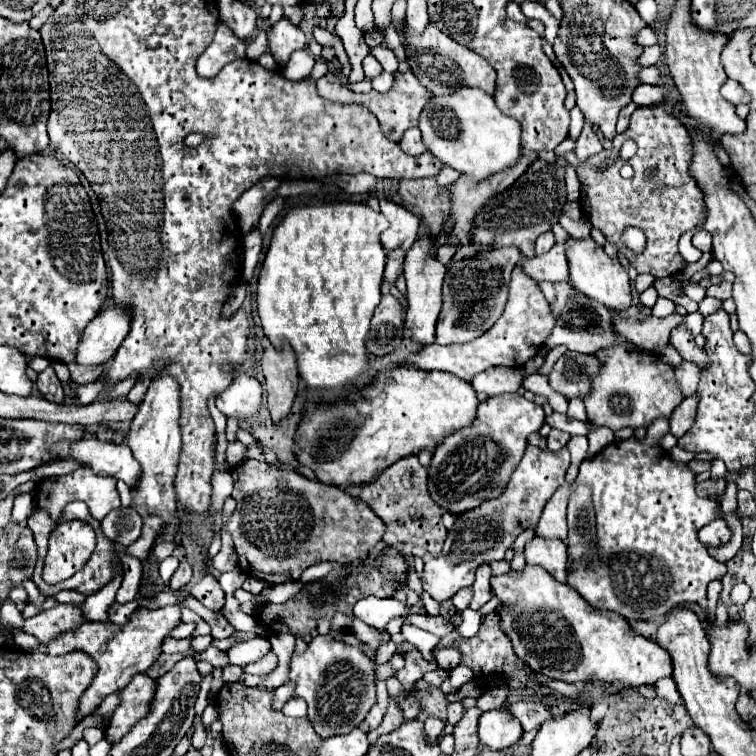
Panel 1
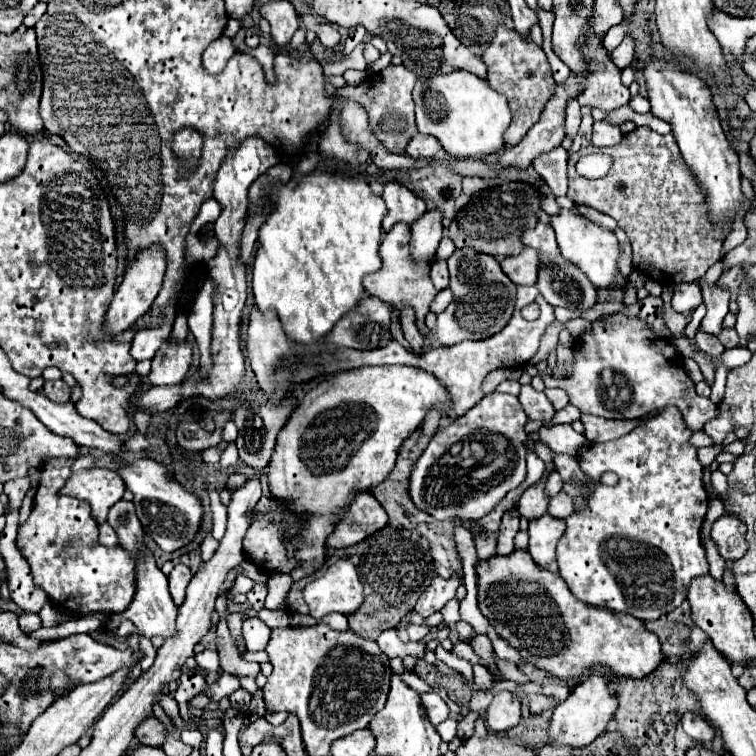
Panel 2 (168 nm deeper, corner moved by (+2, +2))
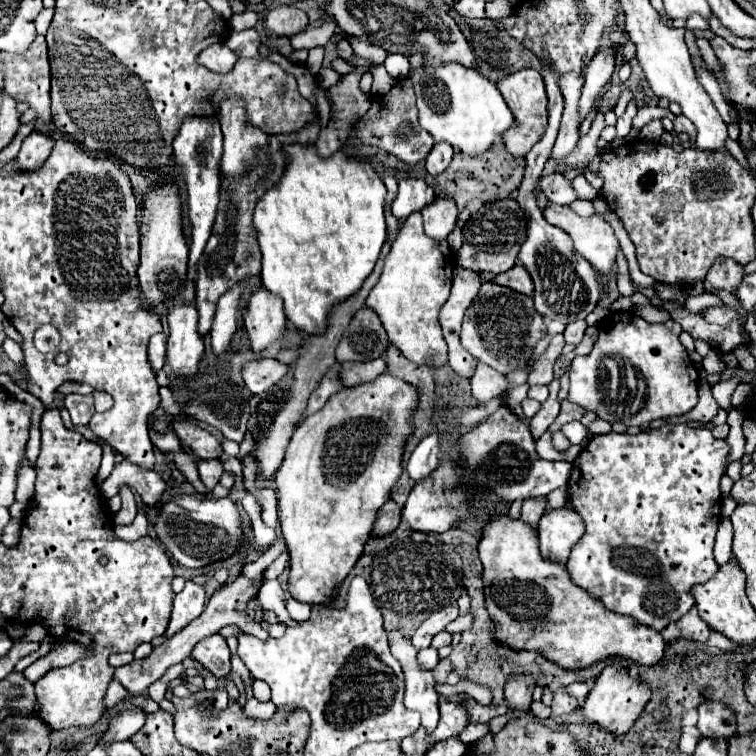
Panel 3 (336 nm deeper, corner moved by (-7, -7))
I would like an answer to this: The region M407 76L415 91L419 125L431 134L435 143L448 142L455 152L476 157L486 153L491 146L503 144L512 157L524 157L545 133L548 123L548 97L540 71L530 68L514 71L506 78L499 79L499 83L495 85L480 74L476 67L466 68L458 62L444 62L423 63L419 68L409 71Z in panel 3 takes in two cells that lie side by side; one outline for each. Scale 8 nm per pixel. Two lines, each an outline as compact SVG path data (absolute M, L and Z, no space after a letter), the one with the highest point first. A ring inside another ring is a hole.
M458 62L423 63L407 76L415 91L419 125L431 134L435 143L448 142L455 152L476 157L501 144L503 133L514 126L514 115L497 85L476 67L466 68Z
M527 68L514 71L506 78L499 79L496 85L515 118L514 126L503 133L501 144L512 154L512 157L524 157L533 145L539 142L548 123L548 97L544 80L540 71Z

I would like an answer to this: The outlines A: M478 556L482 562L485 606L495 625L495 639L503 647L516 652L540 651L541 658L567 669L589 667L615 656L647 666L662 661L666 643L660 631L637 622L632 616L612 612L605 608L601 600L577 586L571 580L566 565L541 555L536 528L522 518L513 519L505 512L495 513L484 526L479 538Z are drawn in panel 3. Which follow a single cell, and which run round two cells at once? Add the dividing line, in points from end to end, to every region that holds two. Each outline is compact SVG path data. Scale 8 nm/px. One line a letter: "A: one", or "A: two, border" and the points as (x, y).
A: one

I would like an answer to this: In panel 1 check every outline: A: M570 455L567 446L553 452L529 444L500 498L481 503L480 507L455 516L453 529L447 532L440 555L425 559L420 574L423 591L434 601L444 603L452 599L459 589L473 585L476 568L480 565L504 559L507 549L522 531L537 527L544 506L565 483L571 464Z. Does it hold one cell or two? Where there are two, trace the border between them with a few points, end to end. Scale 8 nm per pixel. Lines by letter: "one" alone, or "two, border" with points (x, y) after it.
A: one

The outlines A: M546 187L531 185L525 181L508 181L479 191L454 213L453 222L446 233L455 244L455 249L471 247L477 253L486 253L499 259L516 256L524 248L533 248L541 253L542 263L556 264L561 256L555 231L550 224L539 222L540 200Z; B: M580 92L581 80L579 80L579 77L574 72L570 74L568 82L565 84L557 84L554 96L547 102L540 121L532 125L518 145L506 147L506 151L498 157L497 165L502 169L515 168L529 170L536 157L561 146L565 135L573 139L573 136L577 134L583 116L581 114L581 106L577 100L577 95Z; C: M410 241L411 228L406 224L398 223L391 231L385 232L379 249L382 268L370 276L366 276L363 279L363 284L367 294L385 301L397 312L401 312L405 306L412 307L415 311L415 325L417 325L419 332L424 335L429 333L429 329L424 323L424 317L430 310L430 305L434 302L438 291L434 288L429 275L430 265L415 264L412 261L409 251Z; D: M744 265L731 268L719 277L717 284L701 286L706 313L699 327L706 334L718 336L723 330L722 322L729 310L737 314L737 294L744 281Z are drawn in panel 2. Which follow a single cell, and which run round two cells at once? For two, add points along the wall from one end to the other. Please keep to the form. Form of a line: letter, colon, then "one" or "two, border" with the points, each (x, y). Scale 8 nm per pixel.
A: two, border (539, 222), (528, 228), (521, 235), (521, 243), (525, 247)
B: two, border (576, 98), (573, 97), (564, 108), (565, 134)
C: one
D: two, border (716, 284), (727, 290), (729, 309)

